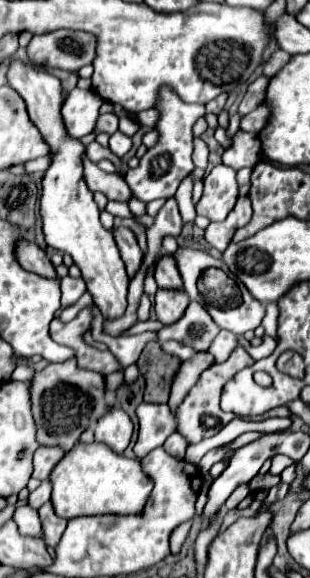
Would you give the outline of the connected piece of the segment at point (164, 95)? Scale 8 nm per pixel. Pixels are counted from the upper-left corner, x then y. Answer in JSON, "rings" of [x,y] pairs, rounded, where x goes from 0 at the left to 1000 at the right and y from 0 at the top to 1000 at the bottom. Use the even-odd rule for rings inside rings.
{"rings":[[[526,151],[506,164],[506,178],[500,189],[513,192],[513,209],[500,216],[513,240],[506,247],[474,258],[474,265],[455,272],[448,289],[416,292],[403,303],[403,313],[416,317],[429,337],[468,351],[494,348],[494,344],[545,344],[565,337],[577,317],[623,296],[623,279],[616,279],[616,265],[623,265],[623,216],[642,202],[661,199],[661,185],[655,182],[610,182],[597,175],[577,171],[577,164],[565,164],[565,157],[552,157],[545,151]]]}

